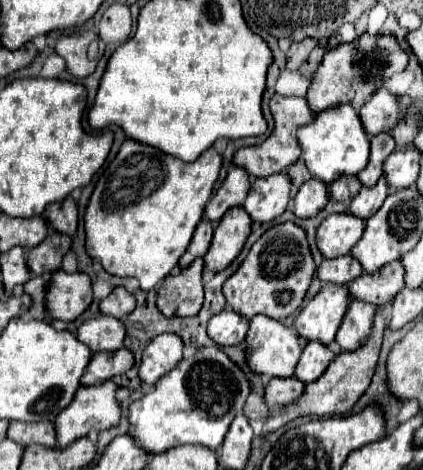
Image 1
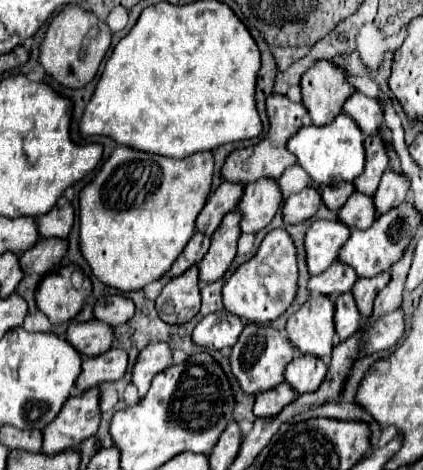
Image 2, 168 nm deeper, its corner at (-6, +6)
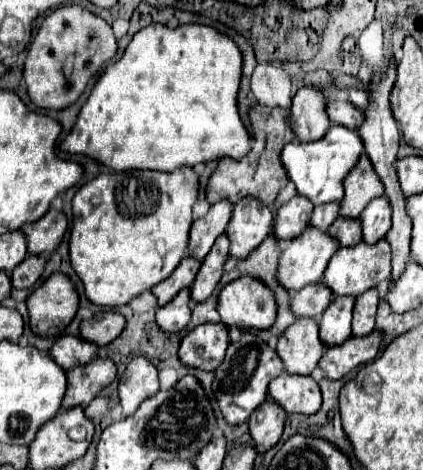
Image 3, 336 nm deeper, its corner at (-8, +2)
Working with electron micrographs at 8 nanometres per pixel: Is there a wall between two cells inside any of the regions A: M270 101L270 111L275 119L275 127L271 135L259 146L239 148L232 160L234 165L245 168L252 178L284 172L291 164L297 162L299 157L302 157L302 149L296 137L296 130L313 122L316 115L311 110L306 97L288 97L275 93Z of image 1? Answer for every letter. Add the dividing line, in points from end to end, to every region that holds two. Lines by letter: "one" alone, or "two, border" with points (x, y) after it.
A: one

